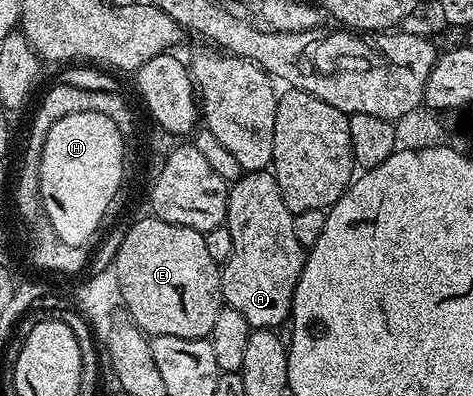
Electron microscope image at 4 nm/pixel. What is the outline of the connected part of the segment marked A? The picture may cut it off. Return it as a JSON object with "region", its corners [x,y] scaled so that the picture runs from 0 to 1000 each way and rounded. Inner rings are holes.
{"region":[[[567,427],[531,429],[484,470],[474,568],[488,586],[488,646],[467,684],[474,770],[514,798],[520,826],[577,833],[613,811],[619,740],[645,674],[647,624],[624,606],[617,535],[598,515],[586,449]]]}

